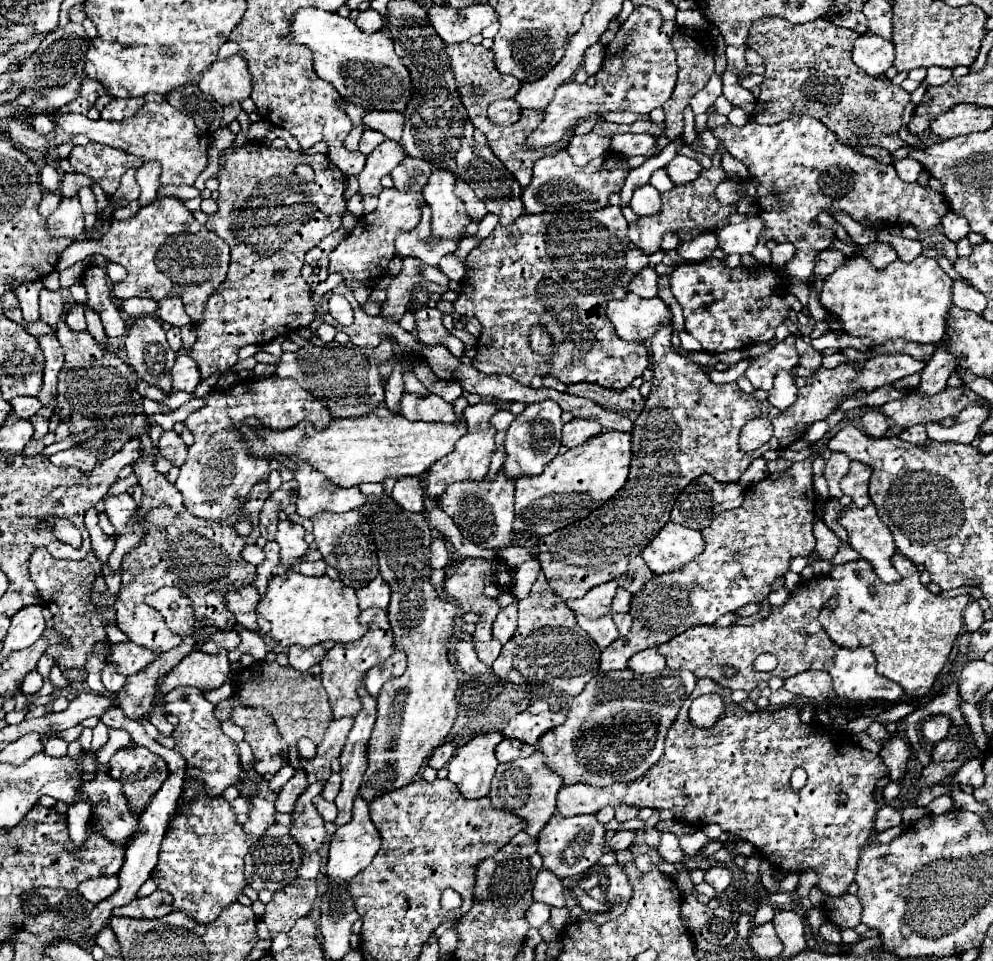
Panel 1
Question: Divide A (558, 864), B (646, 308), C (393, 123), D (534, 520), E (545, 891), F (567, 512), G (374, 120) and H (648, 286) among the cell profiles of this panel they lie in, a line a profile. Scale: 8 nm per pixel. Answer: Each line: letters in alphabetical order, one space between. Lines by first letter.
A
B
C G
D F
E
H

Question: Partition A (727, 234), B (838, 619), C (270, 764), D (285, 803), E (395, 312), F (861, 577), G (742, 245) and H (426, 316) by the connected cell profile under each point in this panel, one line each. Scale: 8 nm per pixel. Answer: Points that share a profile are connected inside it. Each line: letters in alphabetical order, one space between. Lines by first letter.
A G
B F
C
D
E
H

